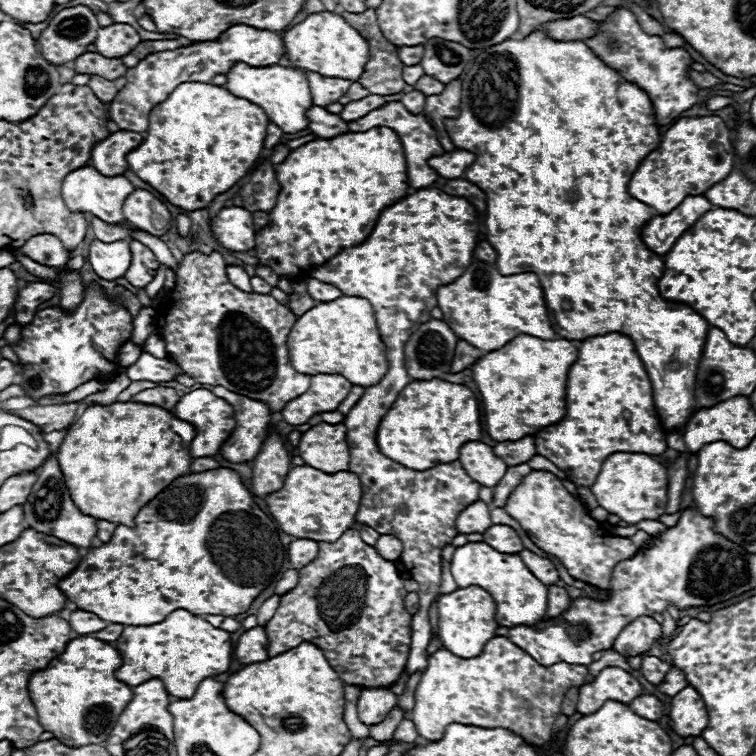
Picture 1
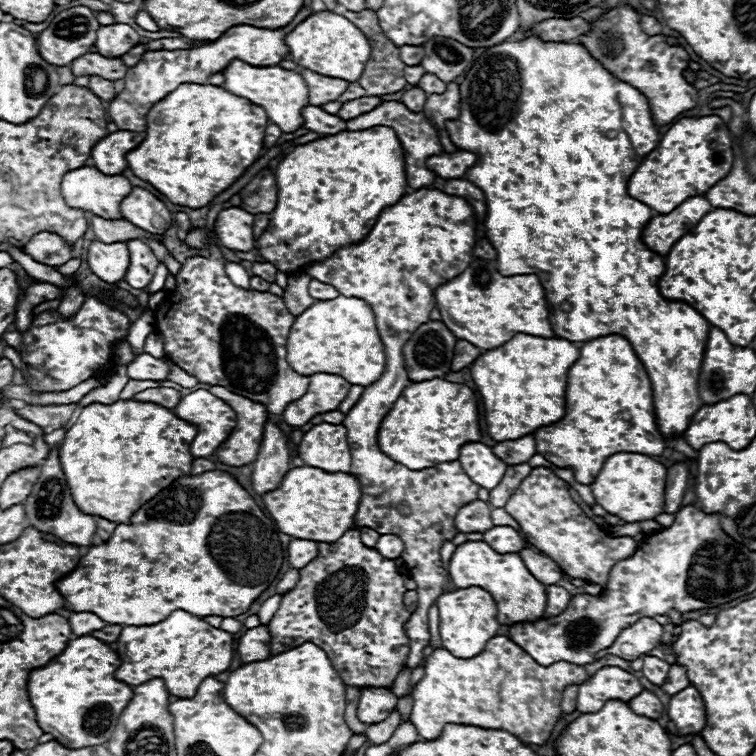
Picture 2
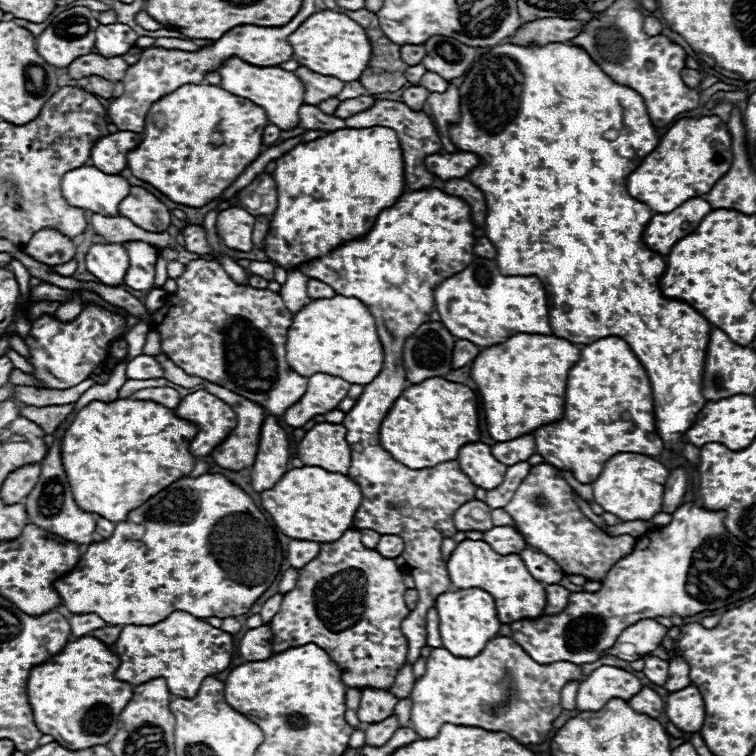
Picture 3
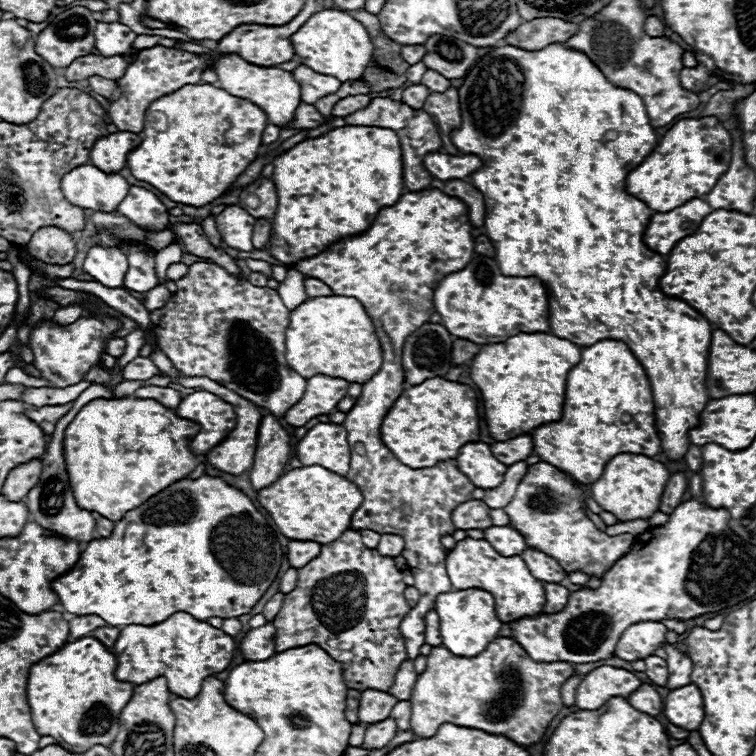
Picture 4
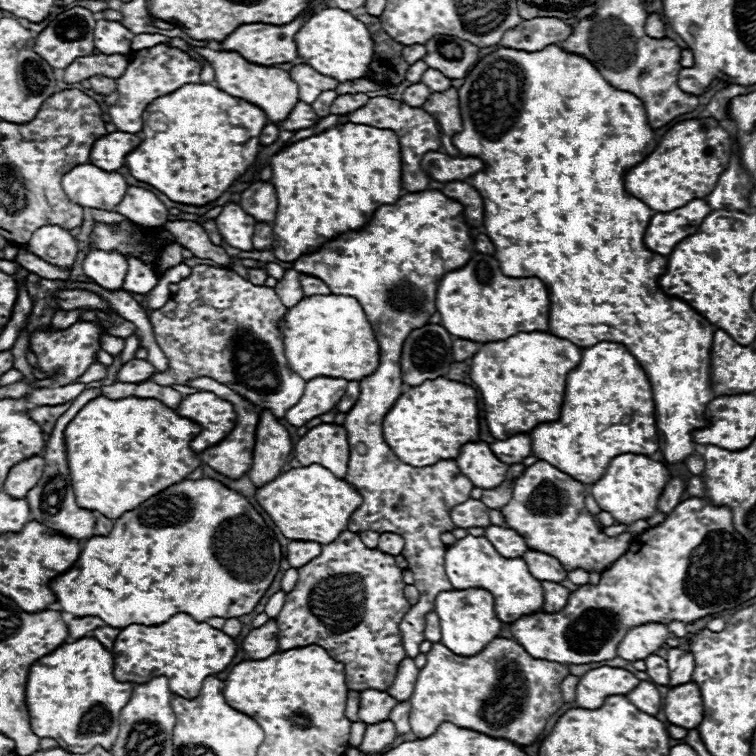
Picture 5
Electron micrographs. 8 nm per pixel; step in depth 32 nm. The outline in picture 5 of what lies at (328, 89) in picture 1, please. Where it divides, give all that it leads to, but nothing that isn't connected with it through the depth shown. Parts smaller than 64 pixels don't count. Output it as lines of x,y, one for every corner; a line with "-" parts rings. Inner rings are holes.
296,64
292,66
292,70
288,70
288,74
298,84
298,98
306,104
312,104
322,90
328,90
328,88
334,90
338,86
338,80
318,74
308,64

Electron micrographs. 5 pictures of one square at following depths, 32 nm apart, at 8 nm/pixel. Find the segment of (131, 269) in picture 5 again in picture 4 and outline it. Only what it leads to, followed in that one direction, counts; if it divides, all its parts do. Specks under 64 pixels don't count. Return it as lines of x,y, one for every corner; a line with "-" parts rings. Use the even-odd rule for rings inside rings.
132,246
128,252
128,272
124,288
134,292
148,292
158,284
154,272
154,252
146,246

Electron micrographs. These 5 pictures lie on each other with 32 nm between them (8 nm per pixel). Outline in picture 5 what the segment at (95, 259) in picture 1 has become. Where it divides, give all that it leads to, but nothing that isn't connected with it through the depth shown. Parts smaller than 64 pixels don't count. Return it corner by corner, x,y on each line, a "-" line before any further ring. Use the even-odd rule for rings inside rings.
92,250
84,260
84,274
104,290
116,292
122,288
128,262
118,252

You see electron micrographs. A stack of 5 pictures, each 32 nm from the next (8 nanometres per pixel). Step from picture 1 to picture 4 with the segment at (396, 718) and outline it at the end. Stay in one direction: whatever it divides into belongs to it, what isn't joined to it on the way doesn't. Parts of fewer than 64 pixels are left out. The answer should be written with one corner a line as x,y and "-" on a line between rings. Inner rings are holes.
392,718
388,720
382,720
382,722
376,722
376,724
370,724
366,728
366,736
364,736
364,744
360,748
364,750
378,750
378,748
384,748
394,736
396,736
396,722

